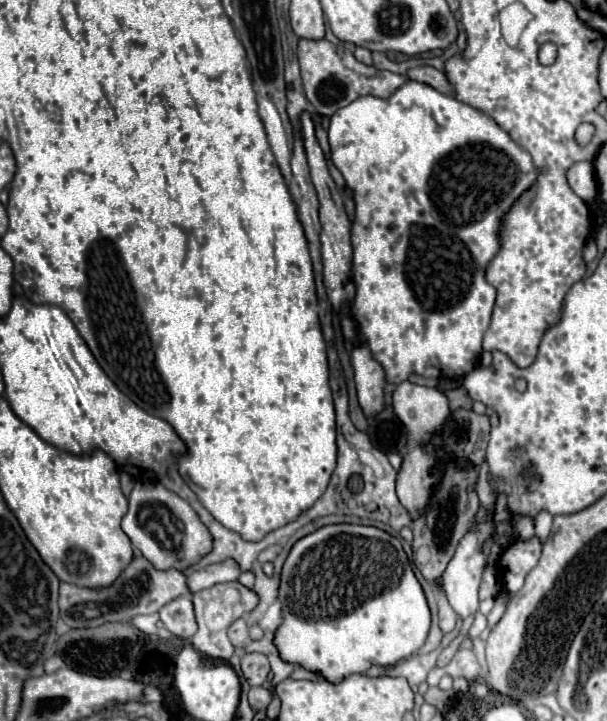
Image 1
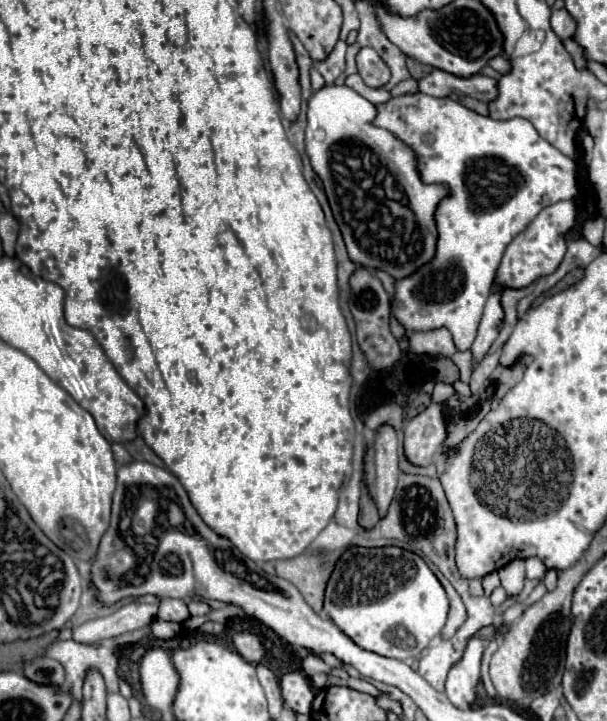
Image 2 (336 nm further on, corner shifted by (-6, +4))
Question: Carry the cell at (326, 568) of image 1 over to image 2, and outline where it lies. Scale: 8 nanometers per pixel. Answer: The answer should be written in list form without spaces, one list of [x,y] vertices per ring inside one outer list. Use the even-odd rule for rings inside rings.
[[[351,547],[339,559],[325,591],[325,613],[359,647],[383,657],[417,657],[443,629],[449,611],[445,589],[427,563],[405,549]]]

